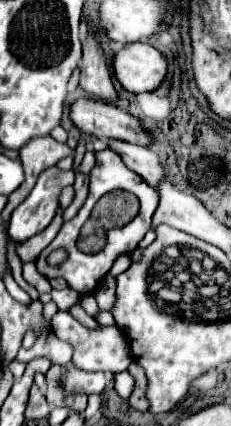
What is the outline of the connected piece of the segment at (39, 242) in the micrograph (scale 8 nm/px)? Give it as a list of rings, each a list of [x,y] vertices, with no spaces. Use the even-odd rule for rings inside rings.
[[[62,209],[58,211],[58,215],[54,217],[54,221],[38,235],[22,241],[22,243],[16,243],[16,253],[20,257],[22,263],[28,263],[28,261],[36,261],[38,255],[42,253],[42,249],[56,237],[56,233],[60,231],[62,227]]]

